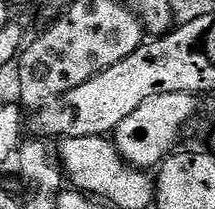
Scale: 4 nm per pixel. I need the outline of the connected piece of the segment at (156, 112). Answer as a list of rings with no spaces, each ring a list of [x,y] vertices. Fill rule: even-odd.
[[[160,93],[156,97],[148,97],[148,101],[140,101],[139,107],[129,117],[124,117],[124,121],[120,121],[120,125],[112,133],[120,157],[124,157],[124,161],[128,161],[133,167],[157,168],[175,150],[174,142],[181,137],[182,130],[197,113],[198,102],[199,96],[188,93]]]

